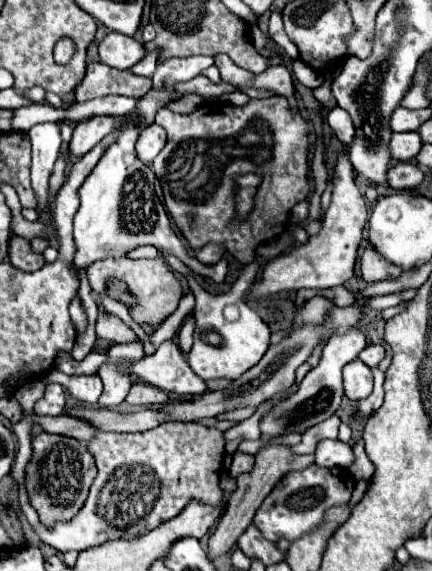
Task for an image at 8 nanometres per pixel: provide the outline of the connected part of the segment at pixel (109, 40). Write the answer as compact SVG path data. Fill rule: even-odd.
M110 32L98 46L100 52L100 60L112 68L118 70L128 70L134 64L138 64L146 50L142 46L142 42L134 40L132 36L124 36L118 32Z

